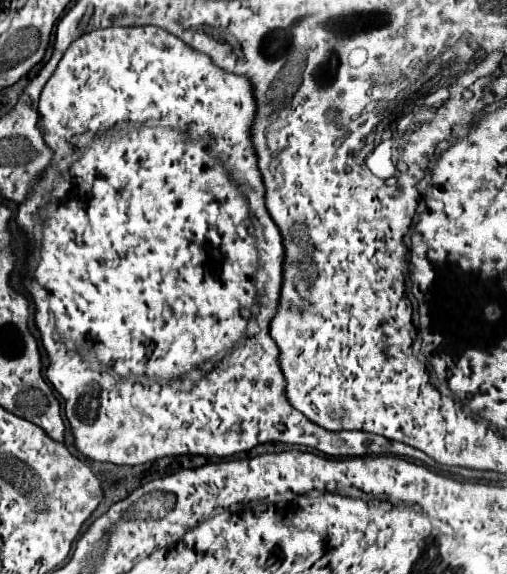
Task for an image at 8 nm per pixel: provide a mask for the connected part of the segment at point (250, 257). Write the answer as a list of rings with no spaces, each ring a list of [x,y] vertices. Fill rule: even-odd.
[[[107,27],[107,29],[93,29],[93,31],[81,35],[77,41],[73,41],[69,45],[69,49],[65,51],[63,59],[59,61],[53,77],[43,87],[39,105],[41,105],[41,129],[45,131],[44,139],[53,149],[53,157],[57,157],[57,159],[65,159],[67,153],[73,153],[75,151],[73,143],[83,133],[91,133],[91,135],[113,133],[113,135],[91,139],[89,151],[85,151],[83,157],[79,157],[75,163],[71,163],[69,171],[65,171],[65,173],[61,171],[63,179],[55,187],[51,187],[51,185],[59,175],[59,163],[53,163],[49,170],[45,170],[45,177],[39,181],[31,199],[27,199],[25,203],[18,205],[16,216],[18,226],[24,231],[25,229],[37,229],[36,219],[30,217],[37,214],[39,209],[47,202],[49,189],[53,189],[53,197],[51,197],[53,207],[49,209],[47,223],[43,225],[41,261],[35,269],[35,277],[37,277],[39,285],[43,285],[43,289],[49,293],[49,311],[55,317],[53,329],[57,329],[57,337],[41,337],[41,339],[45,341],[43,347],[49,349],[47,379],[53,383],[53,387],[65,399],[65,411],[67,411],[67,419],[71,423],[73,435],[75,435],[75,447],[83,455],[87,455],[95,461],[111,461],[115,465],[141,465],[141,463],[149,463],[149,461],[155,461],[155,459],[165,457],[165,455],[229,457],[229,455],[235,455],[239,451],[249,451],[259,443],[281,441],[281,443],[289,443],[289,445],[305,445],[305,447],[317,449],[317,451],[321,451],[325,455],[333,455],[333,457],[397,455],[397,457],[421,461],[421,463],[435,467],[439,471],[449,471],[447,465],[433,461],[429,455],[425,455],[425,453],[421,453],[421,451],[417,451],[417,449],[413,449],[405,443],[389,441],[381,435],[373,435],[373,433],[365,433],[365,431],[331,433],[331,431],[321,429],[319,425],[311,423],[303,413],[289,407],[289,403],[283,395],[285,381],[283,381],[283,373],[281,373],[279,363],[277,363],[277,345],[269,337],[269,321],[271,321],[271,317],[275,315],[275,309],[277,309],[279,285],[281,285],[283,278],[284,247],[280,231],[265,206],[265,186],[257,167],[257,157],[255,157],[251,141],[249,141],[249,127],[251,127],[251,121],[253,121],[253,115],[255,115],[255,101],[253,101],[251,83],[247,81],[247,77],[233,75],[233,73],[227,73],[227,71],[215,67],[209,57],[189,49],[181,39],[177,39],[175,35],[171,35],[167,31],[161,31],[159,27]],[[71,103],[87,103],[87,109],[71,109]],[[119,123],[129,123],[133,127],[127,127],[123,131],[115,131]],[[205,141],[211,141],[213,155],[223,155],[223,163],[217,161],[213,155],[209,155],[209,145]],[[257,265],[261,265],[261,269],[267,275],[265,283],[263,283],[263,291],[259,295],[255,291],[255,281],[253,281],[253,273],[257,271]],[[255,301],[259,305],[259,313],[257,313],[259,333],[255,337],[247,337],[245,327],[247,327],[249,307]],[[223,349],[227,349],[225,357],[215,361],[213,369],[203,379],[187,377],[187,373],[193,367],[197,367],[205,361],[211,361]],[[85,355],[97,357],[101,367],[91,369],[91,363],[87,361]]]

